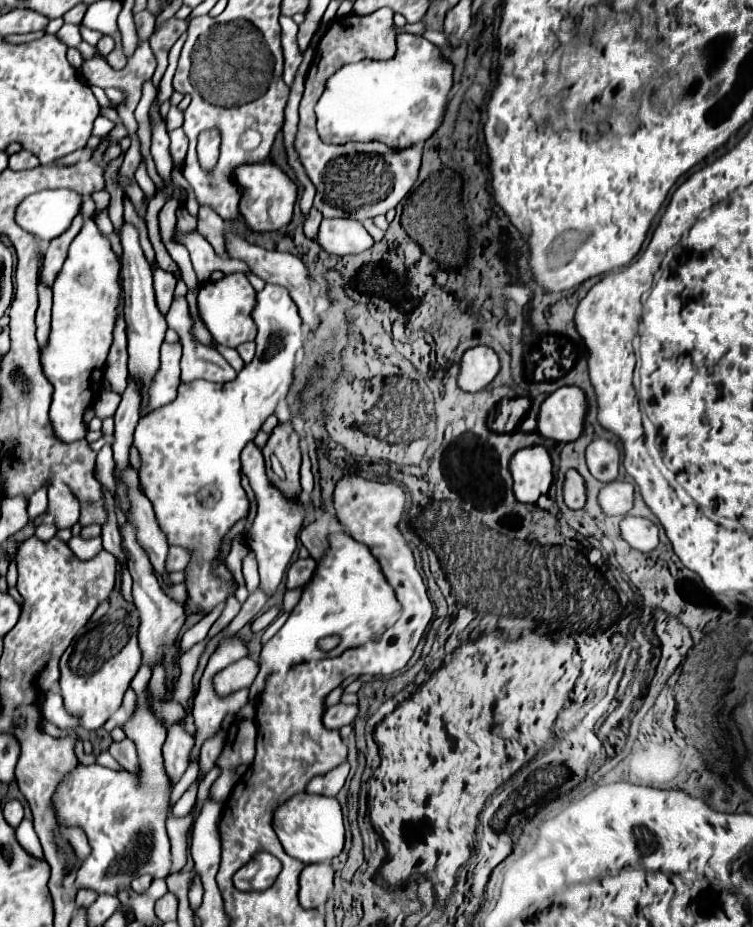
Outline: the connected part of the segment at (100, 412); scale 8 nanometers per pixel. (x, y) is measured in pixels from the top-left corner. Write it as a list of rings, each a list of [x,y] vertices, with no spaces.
[[[102,391],[94,403],[94,413],[98,419],[106,419],[106,417],[112,417],[114,411],[118,409],[118,403],[120,403],[120,395],[112,393],[112,391]]]

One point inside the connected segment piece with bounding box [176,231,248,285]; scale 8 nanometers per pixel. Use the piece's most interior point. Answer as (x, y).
(205, 261)

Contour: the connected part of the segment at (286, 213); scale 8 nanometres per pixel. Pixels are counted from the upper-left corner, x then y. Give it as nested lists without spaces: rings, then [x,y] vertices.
[[[272,161],[254,163],[254,165],[238,165],[234,169],[234,183],[238,183],[242,191],[240,199],[240,217],[254,233],[268,233],[286,227],[292,219],[292,209],[298,197],[296,185],[288,179],[288,175],[274,165]]]

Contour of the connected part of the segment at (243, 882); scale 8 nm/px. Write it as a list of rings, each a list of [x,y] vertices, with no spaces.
[[[258,853],[254,859],[236,871],[234,885],[240,891],[262,891],[268,889],[280,873],[280,861],[274,855]]]

